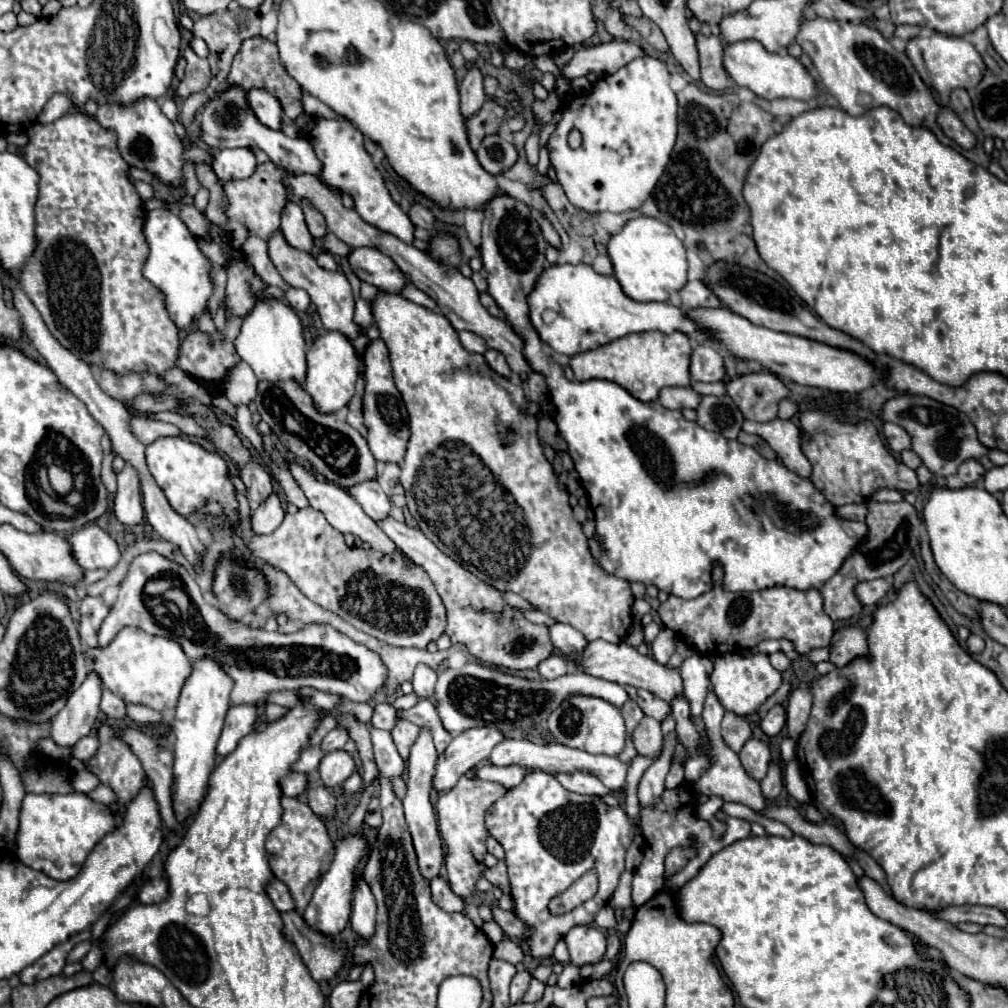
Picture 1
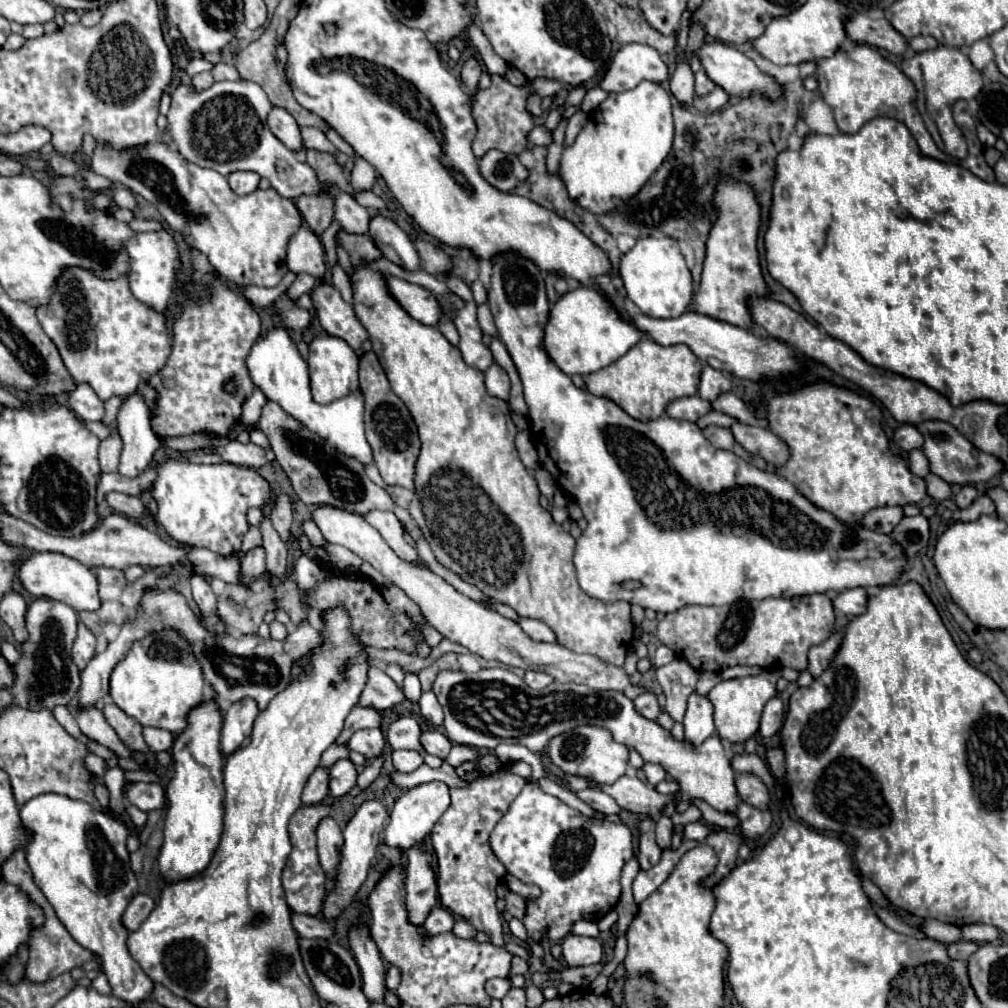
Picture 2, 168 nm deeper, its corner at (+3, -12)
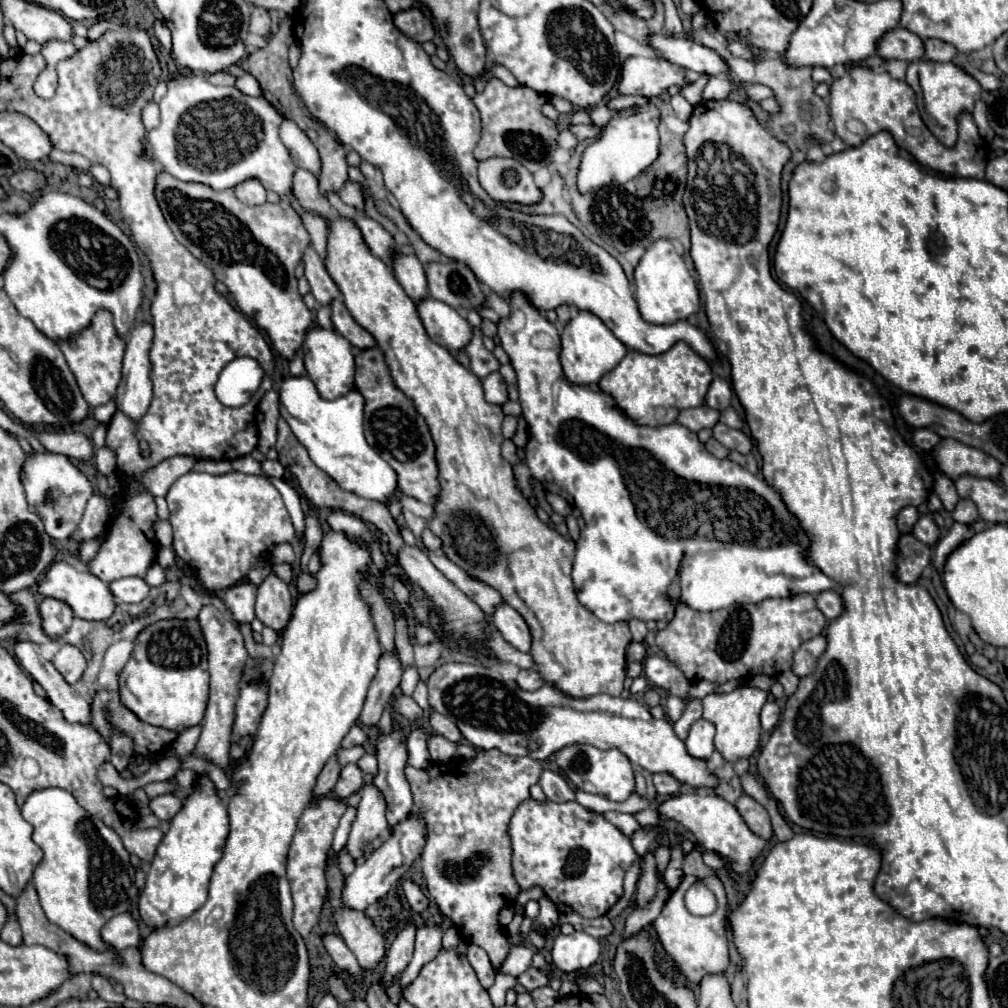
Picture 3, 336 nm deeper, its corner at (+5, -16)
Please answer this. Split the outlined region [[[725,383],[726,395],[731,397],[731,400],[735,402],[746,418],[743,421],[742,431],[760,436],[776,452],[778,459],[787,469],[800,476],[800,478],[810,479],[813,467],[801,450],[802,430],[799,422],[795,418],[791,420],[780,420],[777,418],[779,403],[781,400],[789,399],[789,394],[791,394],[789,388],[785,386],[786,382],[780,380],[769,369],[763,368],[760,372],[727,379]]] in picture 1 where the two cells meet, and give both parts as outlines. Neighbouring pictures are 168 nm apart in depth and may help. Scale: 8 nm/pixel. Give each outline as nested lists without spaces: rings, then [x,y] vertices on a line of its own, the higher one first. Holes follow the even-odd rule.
[[[769,369],[725,380],[726,395],[731,397],[741,413],[752,422],[769,422],[778,416],[781,400],[790,398],[786,382]]]
[[[794,419],[769,422],[743,421],[742,431],[760,436],[773,449],[781,463],[800,478],[810,479],[812,464],[801,450],[802,430]]]

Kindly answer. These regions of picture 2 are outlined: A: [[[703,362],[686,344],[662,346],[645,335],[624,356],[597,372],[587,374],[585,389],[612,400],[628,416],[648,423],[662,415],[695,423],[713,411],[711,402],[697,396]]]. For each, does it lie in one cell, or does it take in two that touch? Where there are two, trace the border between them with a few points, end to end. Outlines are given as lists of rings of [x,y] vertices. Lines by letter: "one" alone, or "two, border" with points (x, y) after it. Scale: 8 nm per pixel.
A: two, border (696, 394), (675, 399), (666, 408), (665, 414)

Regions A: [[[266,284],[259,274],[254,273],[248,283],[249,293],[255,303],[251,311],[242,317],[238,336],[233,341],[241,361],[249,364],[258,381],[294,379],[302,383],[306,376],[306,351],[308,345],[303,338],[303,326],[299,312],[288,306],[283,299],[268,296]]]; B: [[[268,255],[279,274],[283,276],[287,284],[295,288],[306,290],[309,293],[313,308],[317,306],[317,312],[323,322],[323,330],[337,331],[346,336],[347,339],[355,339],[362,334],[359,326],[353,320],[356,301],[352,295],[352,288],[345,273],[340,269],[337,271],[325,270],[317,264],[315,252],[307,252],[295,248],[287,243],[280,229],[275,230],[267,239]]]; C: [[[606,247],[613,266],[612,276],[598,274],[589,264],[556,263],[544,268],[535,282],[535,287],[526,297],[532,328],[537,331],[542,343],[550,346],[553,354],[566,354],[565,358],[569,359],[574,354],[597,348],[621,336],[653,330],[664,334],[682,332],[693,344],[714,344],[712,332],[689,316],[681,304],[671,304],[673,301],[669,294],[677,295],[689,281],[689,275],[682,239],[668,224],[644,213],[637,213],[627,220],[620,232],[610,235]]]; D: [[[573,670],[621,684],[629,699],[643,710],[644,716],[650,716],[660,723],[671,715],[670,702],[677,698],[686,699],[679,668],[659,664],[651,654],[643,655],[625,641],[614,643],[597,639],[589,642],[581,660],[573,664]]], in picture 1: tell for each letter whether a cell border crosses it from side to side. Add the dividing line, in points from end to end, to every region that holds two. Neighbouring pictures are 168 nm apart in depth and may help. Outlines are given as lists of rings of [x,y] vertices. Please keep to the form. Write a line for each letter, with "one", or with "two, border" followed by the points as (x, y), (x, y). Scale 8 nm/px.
A: one
B: one
C: two, border (612, 276), (620, 285), (620, 288), (629, 297), (637, 301), (670, 300)
D: two, border (624, 687), (627, 684), (644, 688), (660, 699), (669, 702)

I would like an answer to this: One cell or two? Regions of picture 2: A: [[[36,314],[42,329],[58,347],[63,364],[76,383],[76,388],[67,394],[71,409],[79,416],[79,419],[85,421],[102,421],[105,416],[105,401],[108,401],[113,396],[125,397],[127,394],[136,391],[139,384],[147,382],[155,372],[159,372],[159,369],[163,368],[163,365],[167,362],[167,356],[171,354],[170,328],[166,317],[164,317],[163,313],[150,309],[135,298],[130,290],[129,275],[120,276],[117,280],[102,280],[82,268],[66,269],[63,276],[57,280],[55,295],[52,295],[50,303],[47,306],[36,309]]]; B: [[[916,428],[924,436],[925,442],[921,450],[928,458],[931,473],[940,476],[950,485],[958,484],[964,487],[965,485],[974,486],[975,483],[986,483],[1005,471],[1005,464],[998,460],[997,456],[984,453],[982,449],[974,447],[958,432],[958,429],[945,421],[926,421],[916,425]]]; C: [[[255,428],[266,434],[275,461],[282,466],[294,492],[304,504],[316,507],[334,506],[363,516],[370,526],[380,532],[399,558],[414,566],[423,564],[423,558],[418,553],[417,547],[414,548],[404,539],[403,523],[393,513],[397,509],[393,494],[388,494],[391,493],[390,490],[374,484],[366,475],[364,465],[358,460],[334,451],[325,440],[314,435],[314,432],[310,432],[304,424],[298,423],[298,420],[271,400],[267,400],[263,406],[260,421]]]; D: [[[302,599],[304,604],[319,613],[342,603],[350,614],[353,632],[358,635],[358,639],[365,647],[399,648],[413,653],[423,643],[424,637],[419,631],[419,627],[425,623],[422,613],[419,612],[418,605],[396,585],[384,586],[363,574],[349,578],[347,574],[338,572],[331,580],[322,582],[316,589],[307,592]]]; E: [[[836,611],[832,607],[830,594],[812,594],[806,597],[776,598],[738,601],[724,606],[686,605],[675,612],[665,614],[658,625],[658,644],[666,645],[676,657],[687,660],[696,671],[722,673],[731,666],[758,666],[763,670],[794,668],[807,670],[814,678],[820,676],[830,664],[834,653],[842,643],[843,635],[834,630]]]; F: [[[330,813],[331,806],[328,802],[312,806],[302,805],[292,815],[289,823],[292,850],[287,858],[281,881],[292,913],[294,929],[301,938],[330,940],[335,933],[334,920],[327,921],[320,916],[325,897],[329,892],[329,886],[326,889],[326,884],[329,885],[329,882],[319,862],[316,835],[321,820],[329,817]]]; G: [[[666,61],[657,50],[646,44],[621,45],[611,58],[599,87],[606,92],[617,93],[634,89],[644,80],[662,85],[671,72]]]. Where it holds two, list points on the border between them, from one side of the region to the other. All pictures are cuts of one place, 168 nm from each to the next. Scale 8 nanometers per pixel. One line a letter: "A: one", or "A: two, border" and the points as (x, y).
A: two, border (76, 383), (85, 383), (99, 399), (104, 401)
B: one
C: two, border (392, 512), (373, 509), (363, 516)
D: one
E: two, border (833, 632), (807, 650), (807, 668)
F: two, border (292, 913), (306, 913), (319, 916)
G: one

